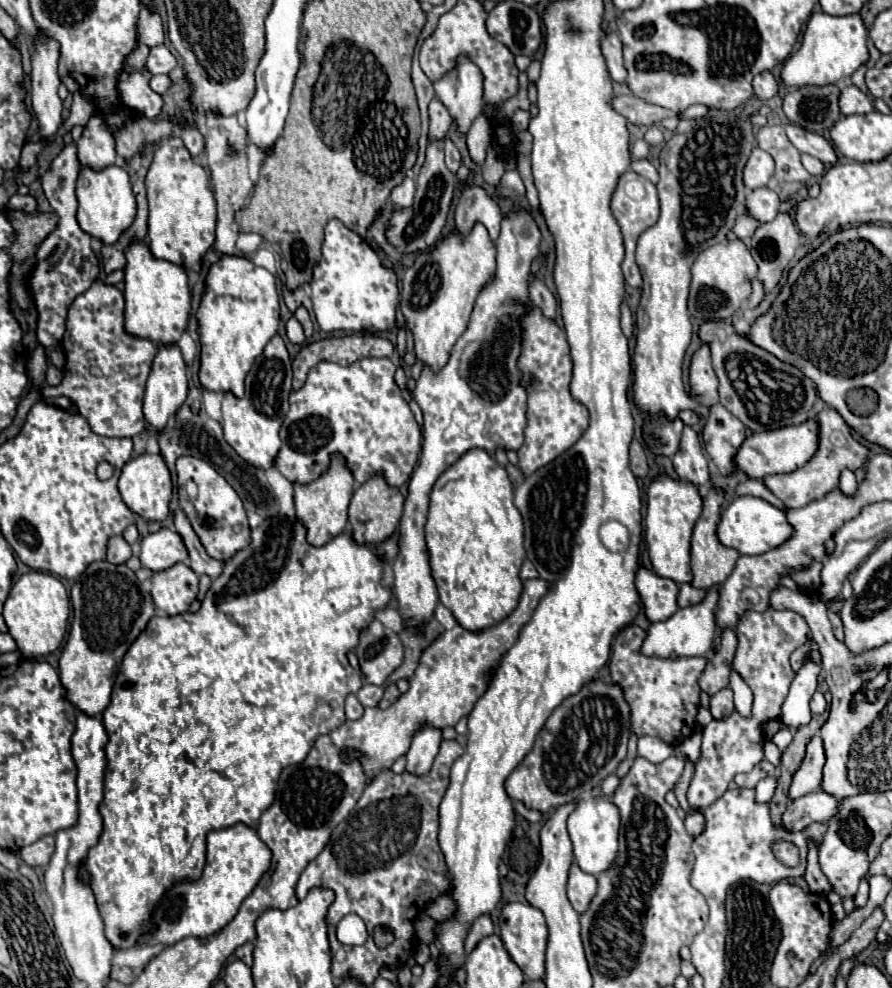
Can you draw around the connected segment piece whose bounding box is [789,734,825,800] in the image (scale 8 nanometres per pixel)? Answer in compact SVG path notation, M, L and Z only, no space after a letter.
M815 734L811 738L811 742L807 744L807 756L801 764L801 768L795 772L791 788L789 788L789 796L801 798L813 790L817 790L821 786L821 768L825 766L825 748L823 748L823 740L819 734Z

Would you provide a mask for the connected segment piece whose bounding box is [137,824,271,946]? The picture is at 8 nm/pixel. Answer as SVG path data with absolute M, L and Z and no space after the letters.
M235 824L225 830L207 834L207 862L203 874L195 882L177 882L159 900L151 914L151 926L141 934L137 946L163 944L171 946L183 938L205 938L217 934L241 906L241 900L253 892L259 878L271 864L269 848L259 840L257 830L245 824Z

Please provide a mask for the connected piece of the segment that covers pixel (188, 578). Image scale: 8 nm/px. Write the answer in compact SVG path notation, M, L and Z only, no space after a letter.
M177 562L173 568L161 572L153 572L151 582L151 596L155 606L171 616L187 612L199 592L197 574L183 562Z

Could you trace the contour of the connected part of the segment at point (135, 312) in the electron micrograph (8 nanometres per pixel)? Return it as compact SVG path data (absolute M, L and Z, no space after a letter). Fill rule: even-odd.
M133 240L125 250L125 330L133 336L149 338L157 344L173 344L187 328L191 294L187 270L183 266L159 260L151 254L145 240Z

